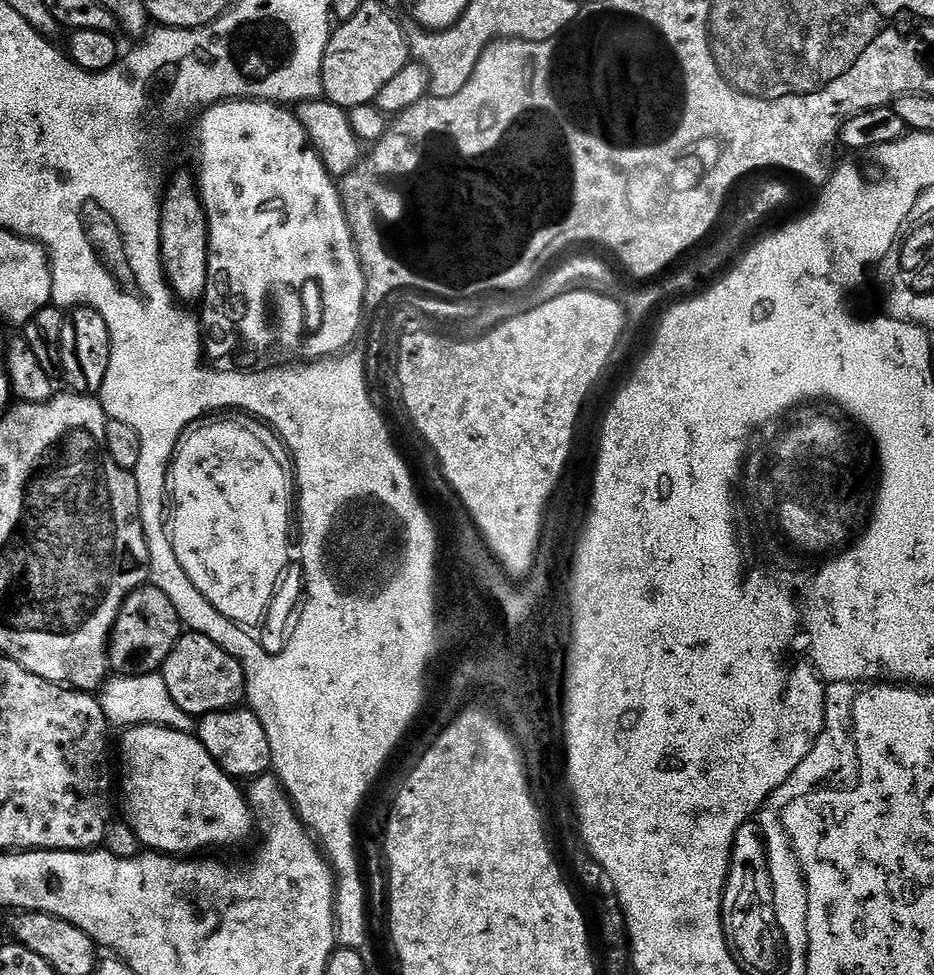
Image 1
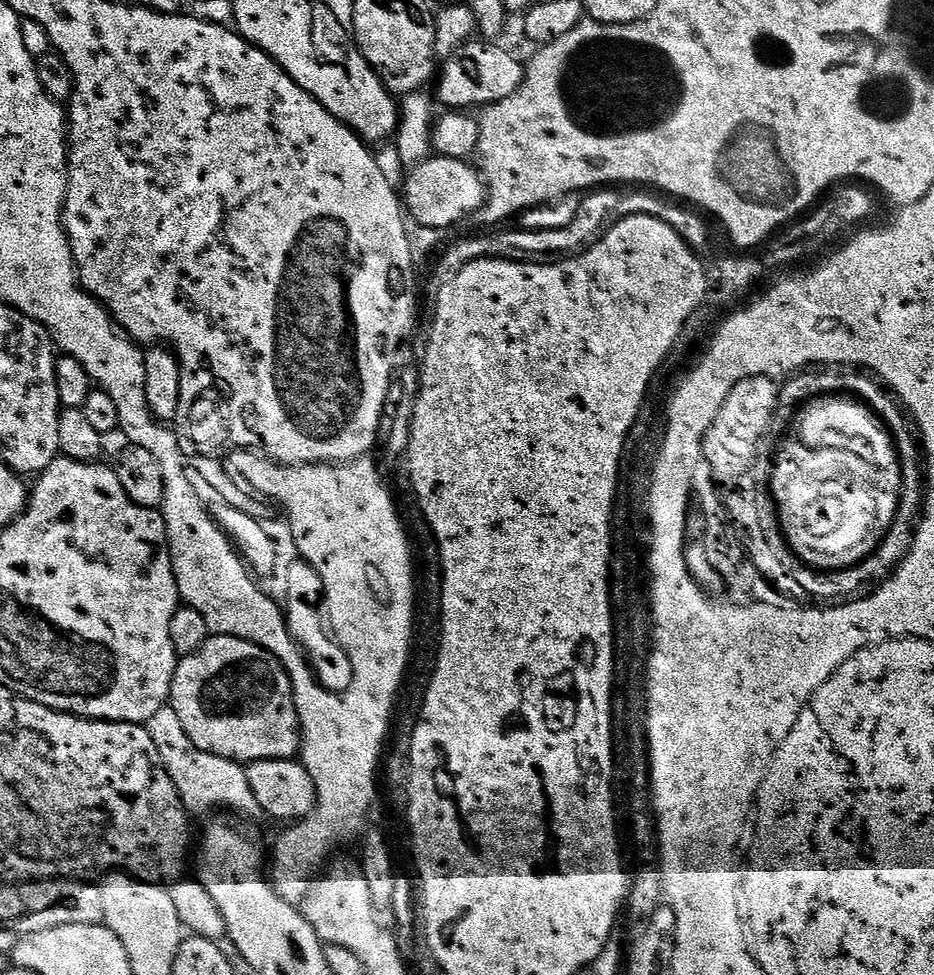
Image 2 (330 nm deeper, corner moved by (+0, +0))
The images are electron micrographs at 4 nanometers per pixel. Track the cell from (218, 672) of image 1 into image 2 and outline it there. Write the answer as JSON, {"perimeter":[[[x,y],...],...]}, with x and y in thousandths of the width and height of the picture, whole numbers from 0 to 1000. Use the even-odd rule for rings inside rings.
{"perimeter":[[[228,651],[208,671],[196,674],[184,695],[182,725],[186,732],[191,732],[191,741],[195,741],[195,749],[199,749],[203,761],[221,773],[254,782],[316,776],[318,764],[317,767],[313,764],[312,757],[304,750],[309,747],[320,752],[322,746],[317,733],[317,715],[310,710],[308,689],[300,681],[303,681],[301,674],[278,662],[248,652]]]}

